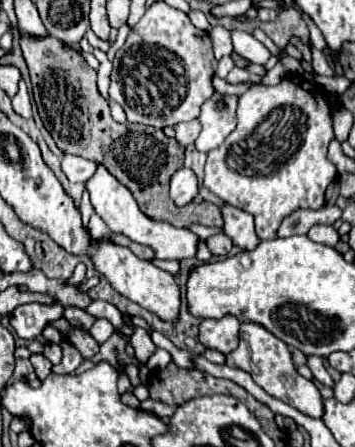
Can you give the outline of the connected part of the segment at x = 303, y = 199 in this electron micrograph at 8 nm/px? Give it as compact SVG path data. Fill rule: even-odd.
M288 75L276 87L252 87L238 99L238 125L224 143L208 153L204 185L222 201L248 211L256 221L260 239L274 239L280 223L296 209L324 207L324 193L338 177L336 167L328 161L328 145L334 139L332 111L326 93L314 83Z

